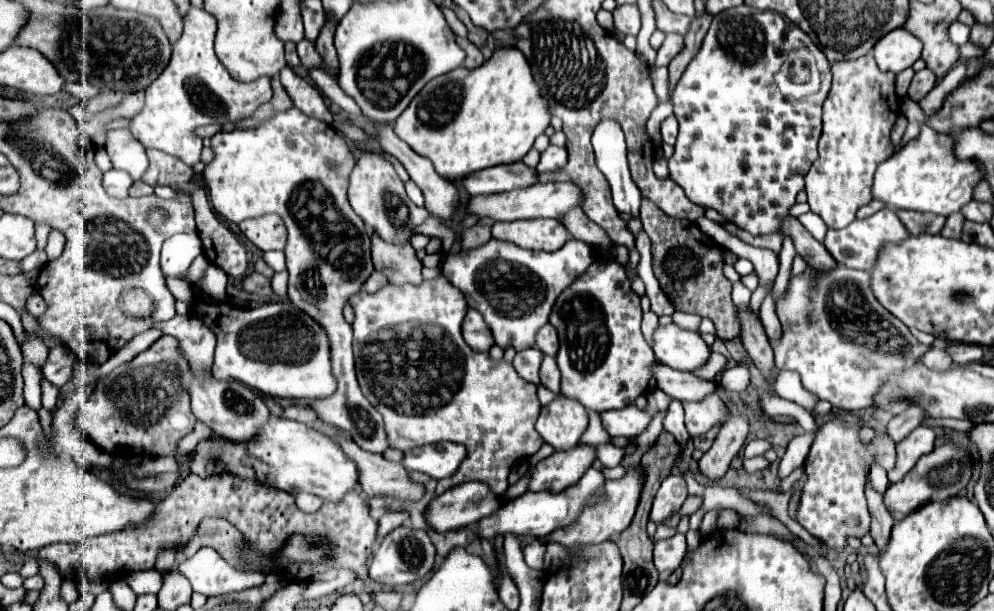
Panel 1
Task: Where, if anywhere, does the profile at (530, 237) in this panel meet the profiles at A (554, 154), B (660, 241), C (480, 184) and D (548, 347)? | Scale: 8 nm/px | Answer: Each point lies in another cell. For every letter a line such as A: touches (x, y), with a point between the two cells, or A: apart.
A: apart
B: apart
C: apart
D: apart

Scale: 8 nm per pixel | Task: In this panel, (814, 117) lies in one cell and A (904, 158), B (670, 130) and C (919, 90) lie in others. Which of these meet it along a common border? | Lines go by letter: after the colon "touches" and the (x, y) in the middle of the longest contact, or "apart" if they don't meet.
A: apart
B: touches (678, 128)
C: apart

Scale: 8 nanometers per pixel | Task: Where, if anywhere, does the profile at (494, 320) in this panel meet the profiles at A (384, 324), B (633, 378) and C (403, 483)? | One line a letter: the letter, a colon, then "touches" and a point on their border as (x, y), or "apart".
A: touches (457, 289)
B: touches (567, 286)
C: apart

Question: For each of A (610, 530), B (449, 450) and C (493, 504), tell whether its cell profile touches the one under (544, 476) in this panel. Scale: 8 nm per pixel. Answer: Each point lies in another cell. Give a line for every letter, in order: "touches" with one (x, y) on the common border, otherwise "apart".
A: apart
B: apart
C: apart

